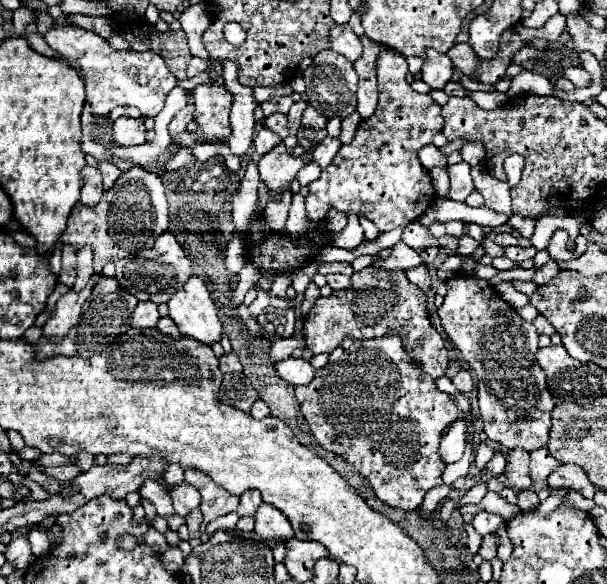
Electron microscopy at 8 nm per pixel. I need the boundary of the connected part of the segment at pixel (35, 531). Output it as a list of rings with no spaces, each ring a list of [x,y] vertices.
[[[33,525],[31,531],[29,531],[29,535],[27,535],[27,539],[31,543],[31,549],[33,549],[33,553],[37,557],[43,557],[49,551],[49,547],[51,547],[51,543],[49,543],[49,539],[47,539],[45,533],[47,533],[47,529]]]

